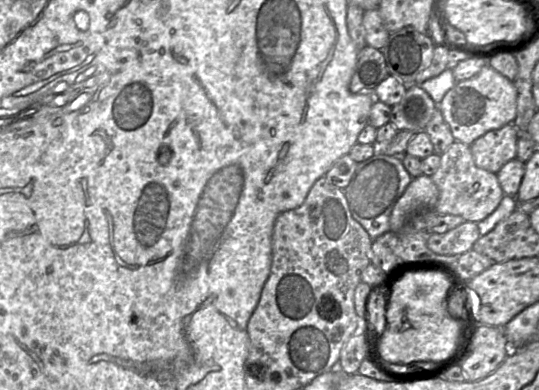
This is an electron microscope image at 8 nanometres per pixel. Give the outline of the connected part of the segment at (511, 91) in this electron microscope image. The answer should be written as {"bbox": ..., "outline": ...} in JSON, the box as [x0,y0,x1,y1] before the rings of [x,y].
{"bbox":[438,64,517,145],"outline":[[[487,64],[472,78],[456,82],[438,107],[455,140],[471,145],[488,131],[513,124],[517,111],[517,89],[513,81]]]}

